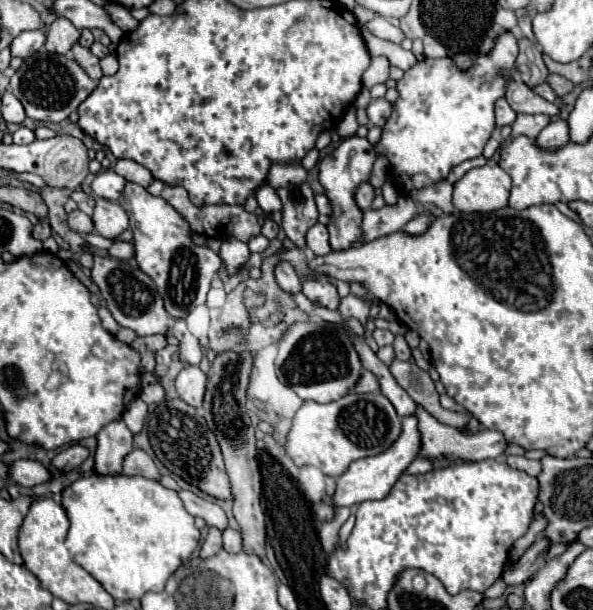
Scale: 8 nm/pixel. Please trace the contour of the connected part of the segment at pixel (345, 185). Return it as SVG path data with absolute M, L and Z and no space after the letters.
M349 136L345 140L341 140L341 144L319 162L319 182L325 188L325 194L331 202L333 212L329 214L329 234L331 234L331 248L333 252L337 250L347 250L351 248L355 242L361 242L361 218L363 212L359 210L359 206L355 204L355 192L359 188L359 184L367 182L373 170L373 162L375 162L377 154L375 148L367 142L367 138L359 138L359 136Z

